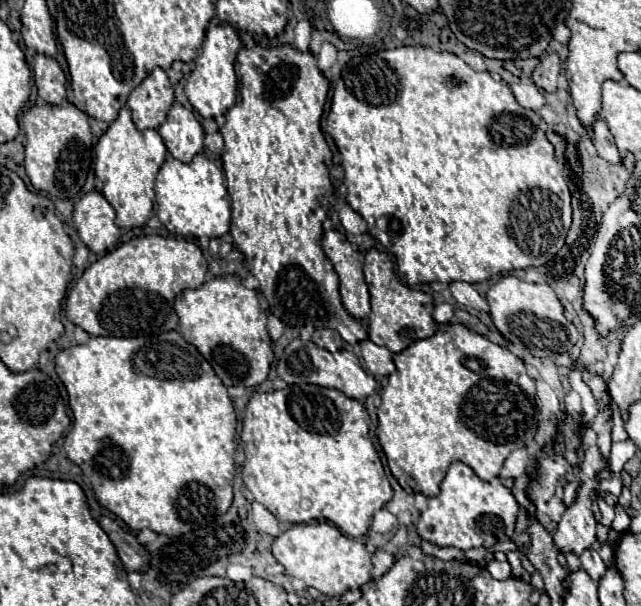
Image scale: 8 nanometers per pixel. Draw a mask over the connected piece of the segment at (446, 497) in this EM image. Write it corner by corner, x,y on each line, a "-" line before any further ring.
453,462
447,470
445,480
441,482
441,492
435,498
429,498
427,510
419,514
415,528
423,540
429,540
437,546
469,550
493,546
495,542
499,542
499,528
503,528
503,534
507,538
513,536
517,512
519,504
503,484
483,482
467,464

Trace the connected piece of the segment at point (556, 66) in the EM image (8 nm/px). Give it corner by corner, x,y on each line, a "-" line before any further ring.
557,52
543,54
539,58
539,64
533,70
533,82
543,88
545,92
555,92
557,90
557,76
561,70
561,60

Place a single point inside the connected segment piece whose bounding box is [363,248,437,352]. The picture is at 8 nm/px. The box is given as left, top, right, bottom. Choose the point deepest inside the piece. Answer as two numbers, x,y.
399,316

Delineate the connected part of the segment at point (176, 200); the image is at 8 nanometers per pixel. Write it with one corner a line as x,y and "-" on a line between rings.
197,154
189,164
167,156
155,180
157,218
173,236
221,238
231,226
231,198
225,188
223,170
205,154

